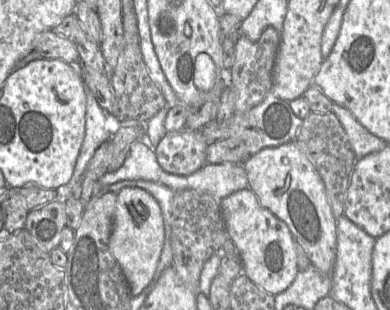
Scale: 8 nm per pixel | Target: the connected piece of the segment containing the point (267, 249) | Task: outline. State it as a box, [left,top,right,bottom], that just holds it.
[219,188,299,294]

